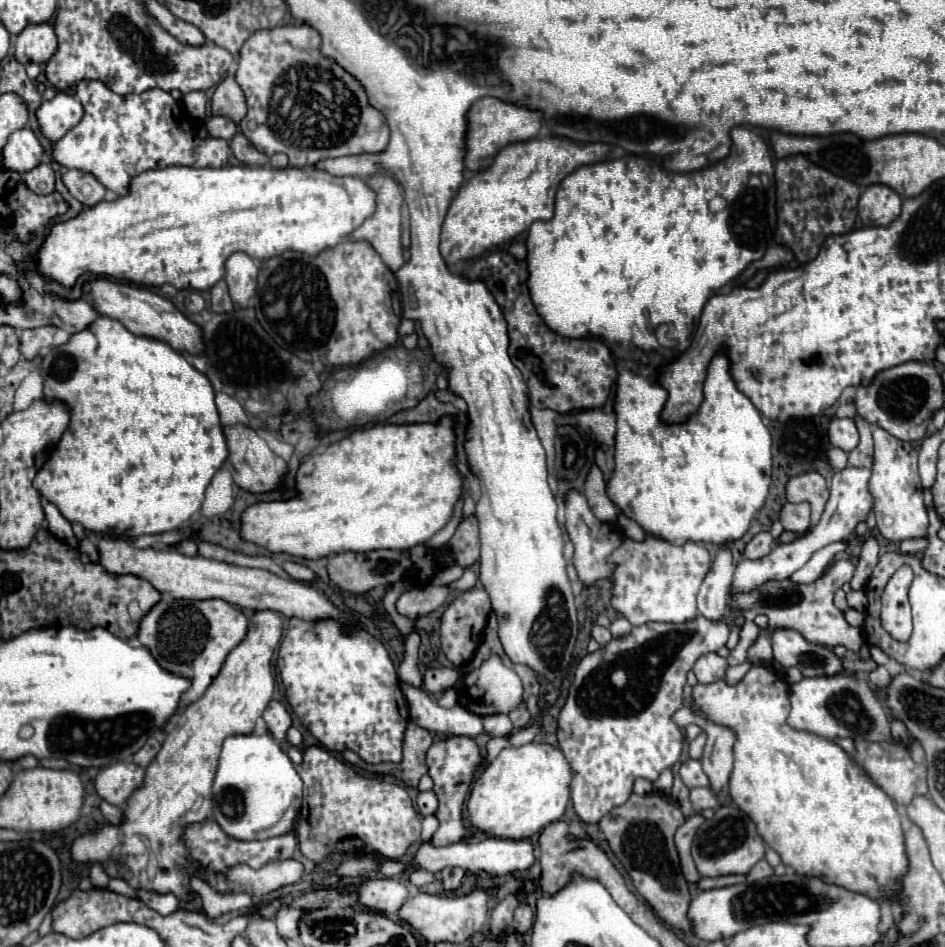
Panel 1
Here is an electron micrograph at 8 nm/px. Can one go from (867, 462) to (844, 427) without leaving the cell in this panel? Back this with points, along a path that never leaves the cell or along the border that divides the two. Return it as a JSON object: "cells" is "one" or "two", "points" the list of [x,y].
{"cells":"two","points":[[848,453],[851,452],[851,450],[854,450],[859,445],[860,440],[859,429],[857,428],[857,423],[854,419]]}

